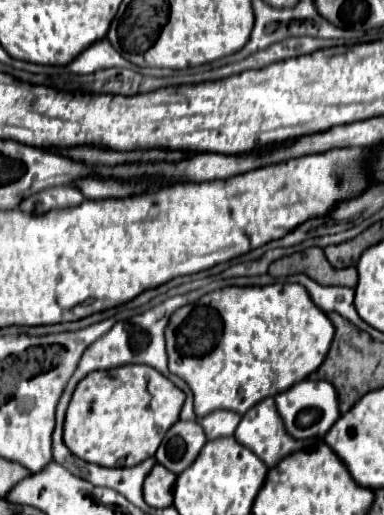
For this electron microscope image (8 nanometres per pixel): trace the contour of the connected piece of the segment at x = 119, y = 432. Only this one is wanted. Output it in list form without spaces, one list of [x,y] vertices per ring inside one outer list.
[[[145,364],[91,372],[73,390],[65,412],[63,442],[85,462],[107,468],[135,466],[155,454],[165,432],[179,420],[183,398],[185,394],[171,380]]]

